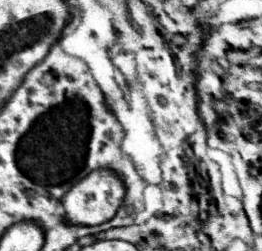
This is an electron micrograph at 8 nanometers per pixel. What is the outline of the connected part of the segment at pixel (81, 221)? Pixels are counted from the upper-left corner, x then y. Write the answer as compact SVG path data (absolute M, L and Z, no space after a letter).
M100 169L100 171L92 171L88 177L84 177L82 181L78 181L64 197L62 197L62 207L66 211L64 219L70 225L86 225L86 227L94 227L94 225L102 225L106 221L110 221L114 217L114 213L118 211L118 207L122 205L124 199L124 185L120 181L120 177L110 171L110 169Z

